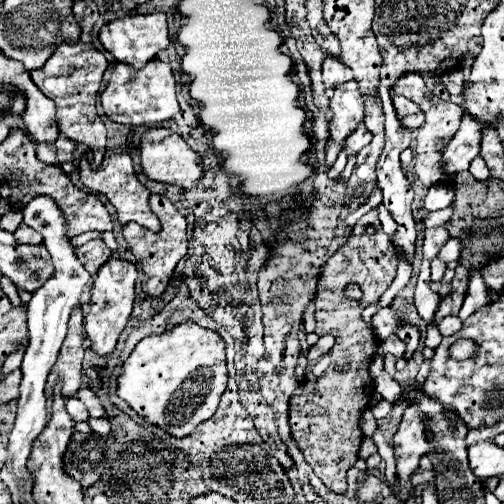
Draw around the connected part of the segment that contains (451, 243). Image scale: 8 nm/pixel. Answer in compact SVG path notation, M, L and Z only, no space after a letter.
M450 238L450 240L442 246L438 258L442 258L444 262L458 262L458 260L460 260L460 240Z

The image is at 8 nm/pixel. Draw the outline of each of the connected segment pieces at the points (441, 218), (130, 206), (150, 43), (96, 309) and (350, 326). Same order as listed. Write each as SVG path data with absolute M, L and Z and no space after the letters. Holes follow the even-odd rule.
M450 208L438 210L438 212L429 212L423 220L424 227L434 228L444 226L446 220L450 220L450 216L452 216L452 210Z
M112 154L110 160L108 160L104 166L96 168L96 170L90 166L88 158L82 156L78 172L80 172L82 184L84 184L88 190L96 190L96 192L104 194L104 196L110 200L110 204L116 208L118 222L120 222L122 226L128 224L128 222L136 222L136 224L152 230L152 232L160 232L160 222L158 222L156 214L150 210L150 206L148 206L150 192L148 192L148 188L146 188L144 184L140 184L140 180L136 178L134 166L132 166L132 158L130 158L128 154Z
M152 12L152 14L132 14L118 20L112 20L104 24L98 32L98 40L104 50L108 50L116 62L130 64L132 68L142 68L146 62L150 62L158 50L166 48L170 44L168 40L168 26L166 26L166 14L164 12Z
M110 258L96 274L94 278L94 288L92 288L92 298L90 298L90 312L84 318L84 330L90 340L90 348L100 354L108 356L116 348L116 340L120 332L126 328L126 322L132 314L132 304L134 304L134 284L136 284L138 270L132 262L120 260L120 258Z
M358 226L354 228L350 240L340 246L334 256L330 256L318 280L318 294L314 300L314 332L318 336L332 334L336 338L336 344L326 356L320 358L320 362L312 362L306 366L302 388L298 388L290 396L290 434L316 476L338 494L346 490L346 472L358 460L358 448L362 442L358 418L368 408L374 392L374 382L368 374L368 366L378 348L378 340L372 326L362 322L360 314L366 306L378 302L386 288L392 284L398 266L398 260L394 258L394 248L376 246L376 240L366 236L364 232L358 232ZM348 284L356 284L362 288L364 298L360 302L348 300L344 296L344 288Z

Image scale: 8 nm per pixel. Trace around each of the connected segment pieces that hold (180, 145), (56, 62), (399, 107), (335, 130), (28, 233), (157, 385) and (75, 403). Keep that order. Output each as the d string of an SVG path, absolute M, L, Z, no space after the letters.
M150 128L142 136L140 156L142 156L142 172L150 180L156 180L156 182L176 184L180 188L192 188L194 184L198 184L198 180L204 174L200 156L184 142L182 136L178 136L176 132L172 132L168 128Z
M76 42L76 44L60 44L56 52L46 60L42 68L30 72L34 84L40 88L44 96L54 100L56 104L56 122L58 130L90 150L104 150L106 146L106 128L96 112L96 94L100 90L102 76L108 68L108 62L102 52L92 48L90 42Z
M392 96L392 102L394 102L394 108L396 108L398 118L404 118L408 114L418 114L420 112L420 108L412 100L408 100L404 96Z
M354 80L334 90L334 96L330 98L330 110L332 110L332 120L328 122L330 138L326 144L326 166L328 168L332 168L346 138L358 128L362 114L364 114L364 100L360 98L358 84Z
M20 224L20 228L14 232L14 236L16 236L16 240L18 240L20 244L40 244L40 242L42 242L42 236L36 232L36 240L34 240L34 232L36 232L36 230L28 228L26 224Z
M182 322L178 326L174 326L168 332L156 334L156 336L148 336L144 340L140 340L136 344L136 348L132 350L132 354L128 356L128 360L122 366L122 374L118 378L118 390L116 394L138 414L142 416L148 424L164 428L170 436L176 438L184 438L188 434L192 434L192 430L214 416L220 396L226 390L226 382L228 382L228 372L226 372L226 354L224 354L224 340L208 330L198 326L196 322Z
M68 398L66 400L66 410L74 422L86 422L88 420L88 410L78 398Z

